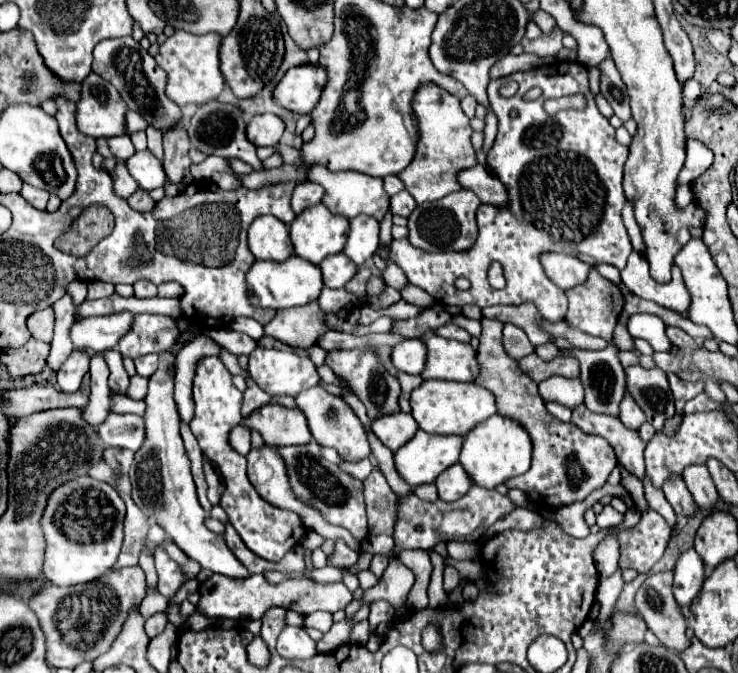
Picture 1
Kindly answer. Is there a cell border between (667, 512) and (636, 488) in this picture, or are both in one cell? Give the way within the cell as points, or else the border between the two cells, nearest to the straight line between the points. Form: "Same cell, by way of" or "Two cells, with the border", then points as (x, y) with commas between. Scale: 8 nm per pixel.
Two cells, with the border (642, 481), (644, 485), (644, 495), (646, 497), (646, 501), (648, 502), (649, 508)

